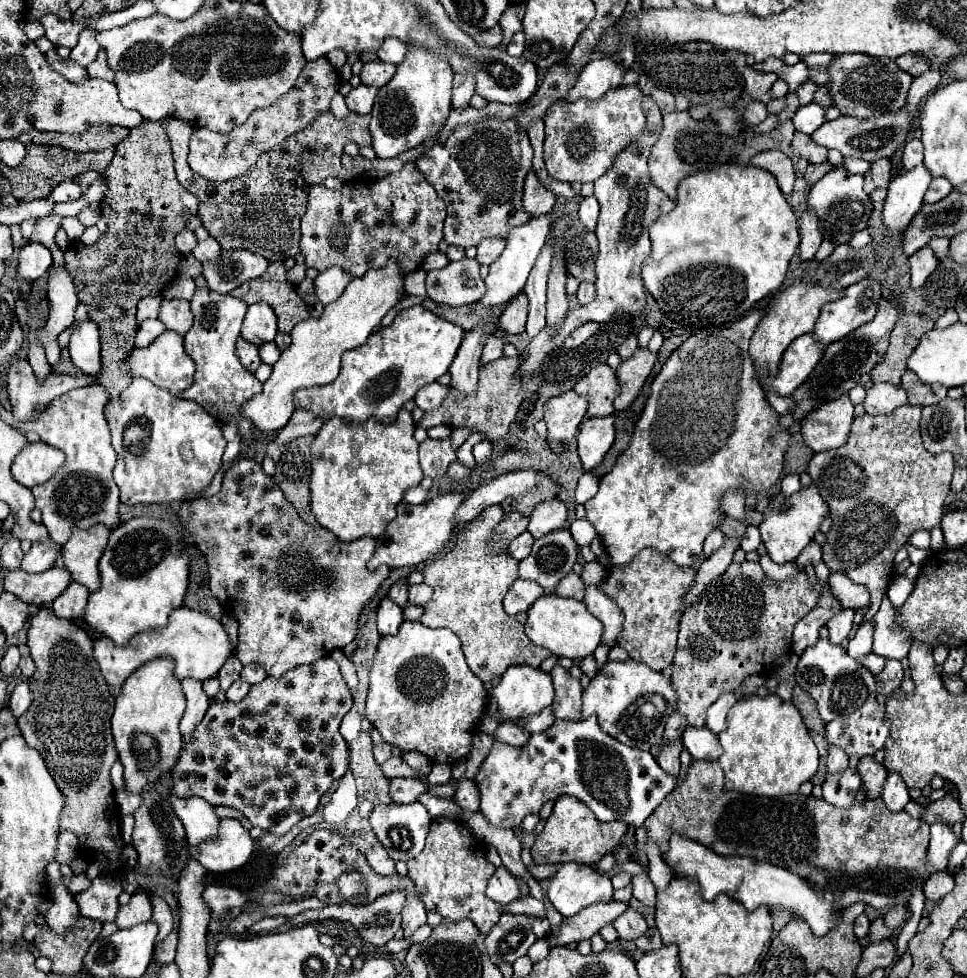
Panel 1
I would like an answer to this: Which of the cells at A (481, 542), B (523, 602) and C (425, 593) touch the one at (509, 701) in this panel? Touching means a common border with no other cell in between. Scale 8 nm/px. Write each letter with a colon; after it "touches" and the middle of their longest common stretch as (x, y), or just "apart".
A: touches (519, 663)
B: apart
C: apart

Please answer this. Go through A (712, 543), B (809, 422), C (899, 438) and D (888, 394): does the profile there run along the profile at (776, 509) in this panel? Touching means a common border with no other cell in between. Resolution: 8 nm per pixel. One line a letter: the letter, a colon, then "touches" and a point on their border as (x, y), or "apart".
A: apart
B: apart
C: touches (822, 497)
D: apart

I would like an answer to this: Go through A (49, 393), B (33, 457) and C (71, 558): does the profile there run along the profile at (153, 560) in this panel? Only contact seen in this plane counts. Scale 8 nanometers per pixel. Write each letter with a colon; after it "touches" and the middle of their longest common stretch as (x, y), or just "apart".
A: apart
B: apart
C: touches (98, 563)

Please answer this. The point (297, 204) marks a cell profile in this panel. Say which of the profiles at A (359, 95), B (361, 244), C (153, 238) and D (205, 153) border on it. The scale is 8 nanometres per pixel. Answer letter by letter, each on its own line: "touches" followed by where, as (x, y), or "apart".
A: touches (361, 114)
B: touches (303, 214)
C: touches (175, 171)
D: touches (257, 159)

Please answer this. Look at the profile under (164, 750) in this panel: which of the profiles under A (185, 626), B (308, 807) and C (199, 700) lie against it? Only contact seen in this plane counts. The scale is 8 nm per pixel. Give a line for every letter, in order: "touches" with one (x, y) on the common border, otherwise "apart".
A: touches (151, 661)
B: touches (179, 756)
C: touches (183, 712)

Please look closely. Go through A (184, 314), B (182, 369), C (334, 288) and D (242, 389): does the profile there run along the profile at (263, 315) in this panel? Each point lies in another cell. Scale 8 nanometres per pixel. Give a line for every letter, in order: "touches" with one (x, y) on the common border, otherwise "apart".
A: apart
B: apart
C: apart
D: touches (242, 320)

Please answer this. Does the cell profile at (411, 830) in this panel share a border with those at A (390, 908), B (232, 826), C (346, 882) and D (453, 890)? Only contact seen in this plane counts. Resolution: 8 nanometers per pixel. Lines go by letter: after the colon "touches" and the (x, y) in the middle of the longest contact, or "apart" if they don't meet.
A: apart
B: apart
C: apart
D: touches (425, 843)

